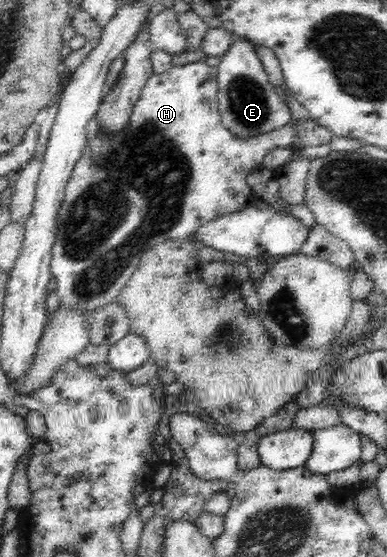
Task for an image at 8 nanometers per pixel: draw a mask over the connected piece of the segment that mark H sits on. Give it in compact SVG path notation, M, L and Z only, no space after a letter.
M198 62L198 63L189 63L189 64L188 64L188 65L179 65L179 67L174 67L174 66L173 66L173 67L172 67L172 68L171 68L171 69L170 69L170 70L168 70L168 71L166 71L166 72L163 72L163 73L160 73L160 74L155 74L155 73L154 73L154 74L153 74L153 75L151 75L151 77L149 77L149 79L147 79L147 81L146 81L146 82L145 82L145 85L143 85L143 89L141 89L141 95L139 95L139 101L137 101L137 103L135 103L135 107L133 107L133 113L131 113L131 119L129 119L129 125L127 125L127 127L125 127L125 129L121 129L121 131L119 131L119 133L113 133L113 135L111 135L111 137L106 137L106 135L102 135L102 133L100 133L100 131L98 131L98 127L97 127L97 122L96 122L96 119L95 119L95 118L94 118L94 117L93 117L93 119L91 119L91 121L89 121L89 125L87 125L87 128L89 128L89 131L87 131L87 145L85 145L85 149L83 149L83 155L81 155L81 159L79 159L79 161L77 161L77 163L75 163L75 167L73 167L73 173L71 173L71 179L69 179L69 181L67 181L67 183L65 183L65 197L63 197L63 203L61 203L61 209L59 209L59 219L57 219L57 220L59 220L59 227L57 227L57 237L55 237L55 243L53 243L53 247L52 247L52 249L51 249L51 251L52 251L52 260L51 260L51 274L52 274L52 277L53 277L53 278L55 278L55 279L57 279L57 288L56 288L56 289L55 289L55 293L56 293L56 294L57 294L57 296L59 296L59 300L60 300L60 306L61 306L61 307L65 307L65 308L66 308L66 309L80 309L80 310L85 310L85 312L87 312L87 313L89 313L89 312L93 312L93 311L95 311L95 310L98 310L98 309L99 309L99 308L101 308L101 307L104 307L104 306L105 306L105 305L108 305L108 304L109 304L109 303L114 303L114 302L115 302L115 301L116 301L116 298L117 298L117 297L118 297L118 296L119 296L119 293L120 293L120 292L121 292L121 289L123 289L123 287L125 287L125 285L126 285L126 284L127 284L127 283L128 283L128 279L129 279L129 278L131 278L131 277L132 277L132 276L133 276L133 273L134 273L134 272L135 272L135 269L137 269L137 267L138 267L138 264L139 264L139 263L140 263L140 260L141 260L141 257L142 257L142 256L143 256L143 255L144 255L144 254L145 254L145 252L146 252L146 251L147 251L147 250L148 250L148 249L151 249L151 248L152 248L152 247L153 247L153 246L156 246L156 245L159 245L159 244L160 244L160 243L163 243L163 242L164 242L164 241L167 241L167 240L173 240L173 241L177 241L177 240L189 240L189 237L191 237L191 233L193 233L193 231L195 231L195 229L197 229L197 227L201 227L201 225L203 225L203 223L207 223L207 222L209 222L209 221L213 221L213 220L214 220L214 219L217 219L217 218L220 218L220 217L221 217L221 216L222 216L222 215L225 215L225 214L229 214L229 213L233 213L233 212L236 212L236 211L243 211L243 210L244 210L244 209L245 209L245 208L246 208L246 207L249 207L249 206L257 206L257 207L258 207L258 208L261 208L261 207L264 207L264 206L271 206L271 208L274 208L274 207L272 207L272 205L268 205L268 203L265 203L265 202L264 202L264 201L263 201L263 200L262 200L262 199L261 199L261 198L259 198L259 197L258 197L258 196L255 196L255 195L254 195L254 193L253 193L253 192L252 192L252 189L251 189L251 188L250 188L250 187L249 187L249 186L248 186L248 183L247 183L247 182L246 182L246 179L247 179L247 178L248 178L248 177L249 177L249 174L250 174L250 173L251 173L251 172L252 172L252 171L253 171L253 170L256 170L256 169L257 169L257 168L259 168L259 167L261 167L261 163L262 163L262 161L263 161L263 160L264 160L264 157L265 157L265 155L266 155L266 154L267 154L267 153L268 153L268 152L269 152L269 151L271 151L271 149L276 149L276 148L287 148L287 149L291 149L291 147L293 147L293 145L295 145L295 141L297 141L297 137L299 137L299 130L297 130L297 128L295 128L295 126L293 126L293 124L291 124L291 122L289 122L289 123L288 123L288 124L287 124L287 125L284 125L284 126L283 126L283 127L279 127L279 129L275 129L275 131L269 131L269 133L263 133L263 134L261 134L261 135L255 135L255 137L237 137L237 136L236 136L236 135L233 135L233 133L231 133L231 132L230 132L230 131L229 131L229 130L228 130L228 129L227 129L227 128L226 128L226 127L225 127L225 126L224 126L224 125L223 125L223 124L222 124L222 121L221 121L221 120L220 120L220 119L221 119L221 116L220 116L220 113L219 113L219 110L218 110L218 101L217 101L217 96L216 96L216 95L217 95L217 92L218 92L218 81L217 81L217 67L211 67L211 65L207 65L207 63L206 63L206 62L203 62L203 63L202 63L202 62Z

